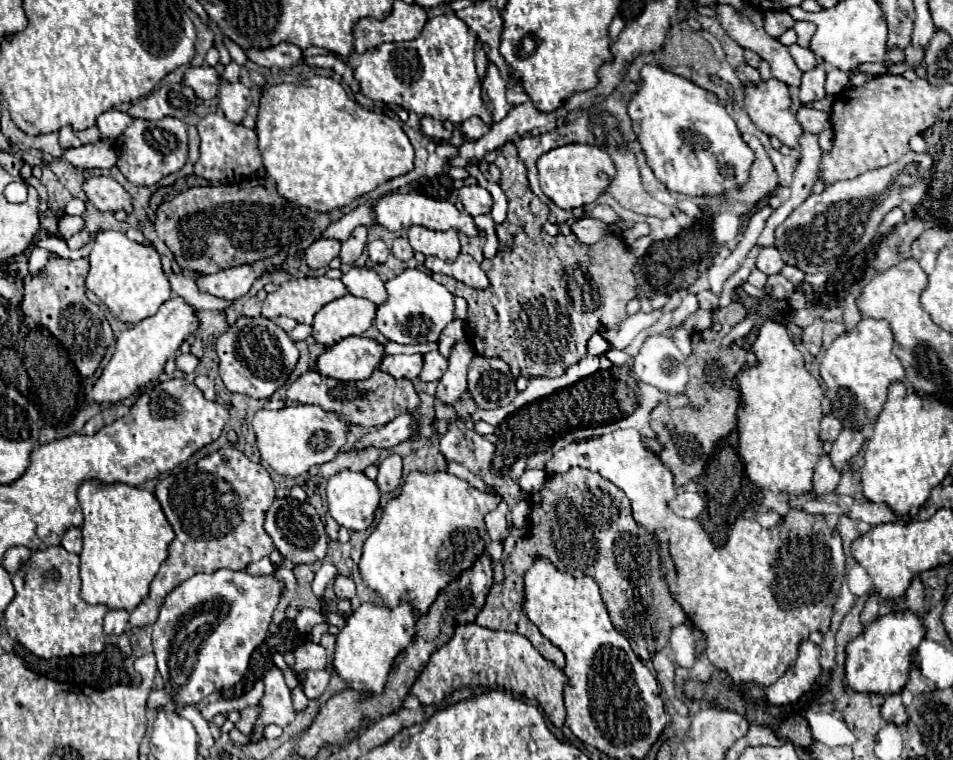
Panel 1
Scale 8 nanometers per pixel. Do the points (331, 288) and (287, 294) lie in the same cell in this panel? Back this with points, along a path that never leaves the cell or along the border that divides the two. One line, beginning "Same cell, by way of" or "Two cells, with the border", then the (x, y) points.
Same cell, by way of (325, 295), (310, 301)

